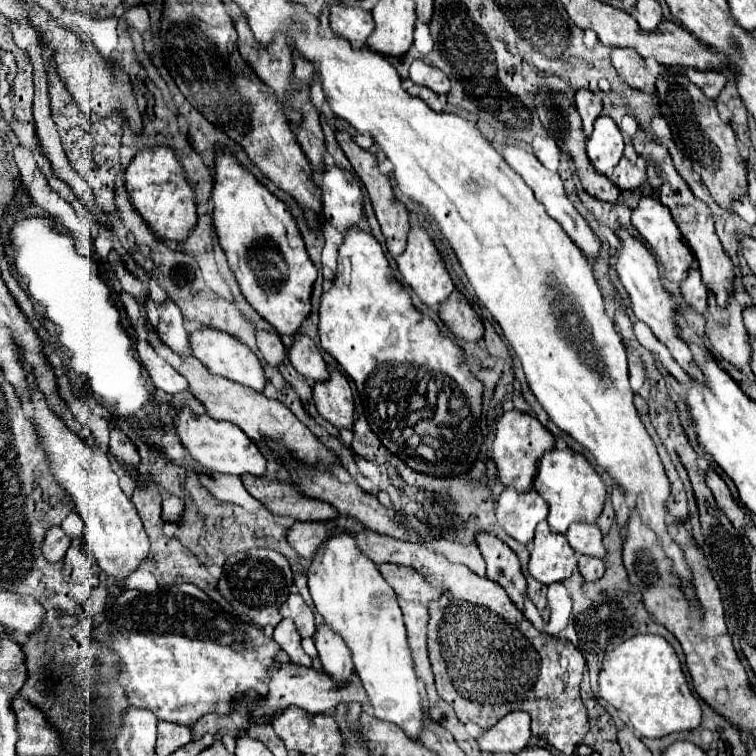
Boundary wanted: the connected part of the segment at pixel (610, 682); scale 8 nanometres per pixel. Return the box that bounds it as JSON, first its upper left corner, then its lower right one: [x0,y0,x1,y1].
[599,635,701,739]

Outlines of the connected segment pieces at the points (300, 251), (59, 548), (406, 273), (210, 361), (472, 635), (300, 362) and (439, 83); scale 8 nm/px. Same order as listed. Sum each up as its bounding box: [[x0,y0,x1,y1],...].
[[213,149,317,337],[43,525,69,561],[397,229,455,309],[189,327,265,391],[349,521,589,755],[289,335,329,381],[409,61,451,95]]

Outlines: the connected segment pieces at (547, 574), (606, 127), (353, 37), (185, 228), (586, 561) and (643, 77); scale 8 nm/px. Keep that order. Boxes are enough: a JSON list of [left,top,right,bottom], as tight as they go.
[[529,521,577,585],[587,117,623,175],[329,5,373,49],[125,147,197,241],[579,555,605,581],[611,49,655,93]]

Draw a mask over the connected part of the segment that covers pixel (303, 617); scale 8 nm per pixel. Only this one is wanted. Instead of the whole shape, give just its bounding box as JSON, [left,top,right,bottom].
[279,593,315,637]

